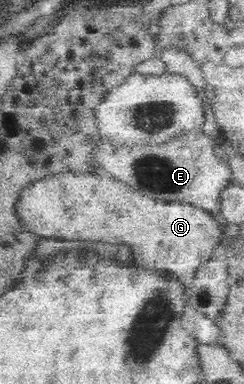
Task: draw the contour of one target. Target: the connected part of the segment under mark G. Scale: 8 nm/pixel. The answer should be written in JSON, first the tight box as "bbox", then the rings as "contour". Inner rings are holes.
{"bbox":[16,170,223,289],"contour":[[[104,170],[55,173],[29,183],[17,201],[16,215],[23,227],[39,238],[99,241],[129,246],[137,266],[171,271],[190,289],[197,269],[212,259],[223,227],[210,212],[179,201],[163,201],[139,193]]]}

